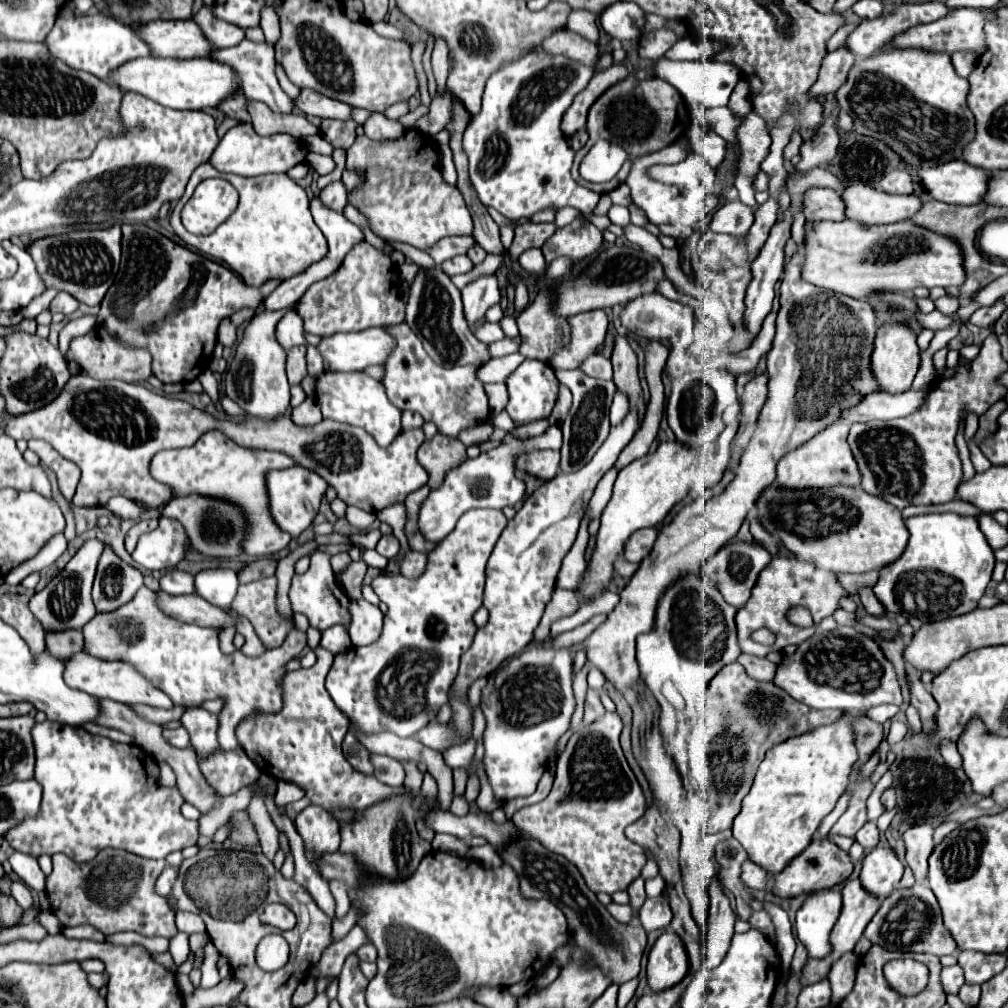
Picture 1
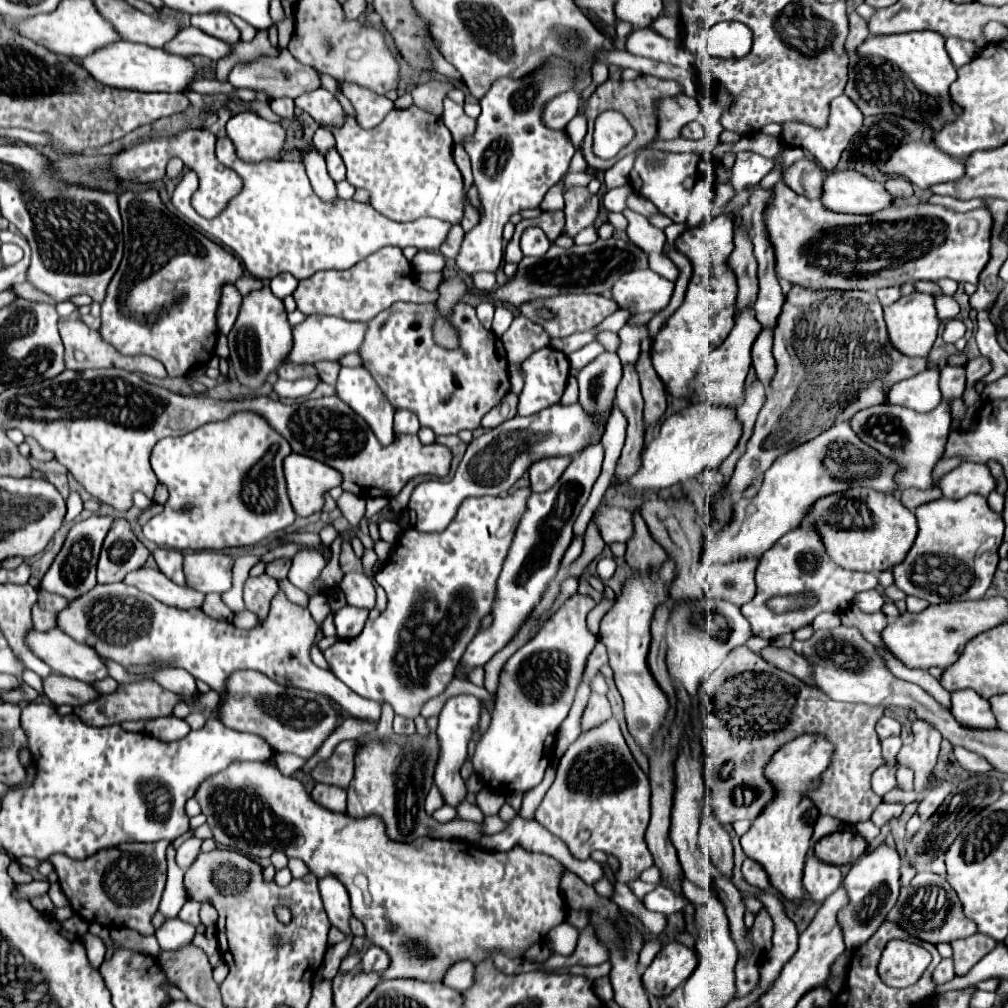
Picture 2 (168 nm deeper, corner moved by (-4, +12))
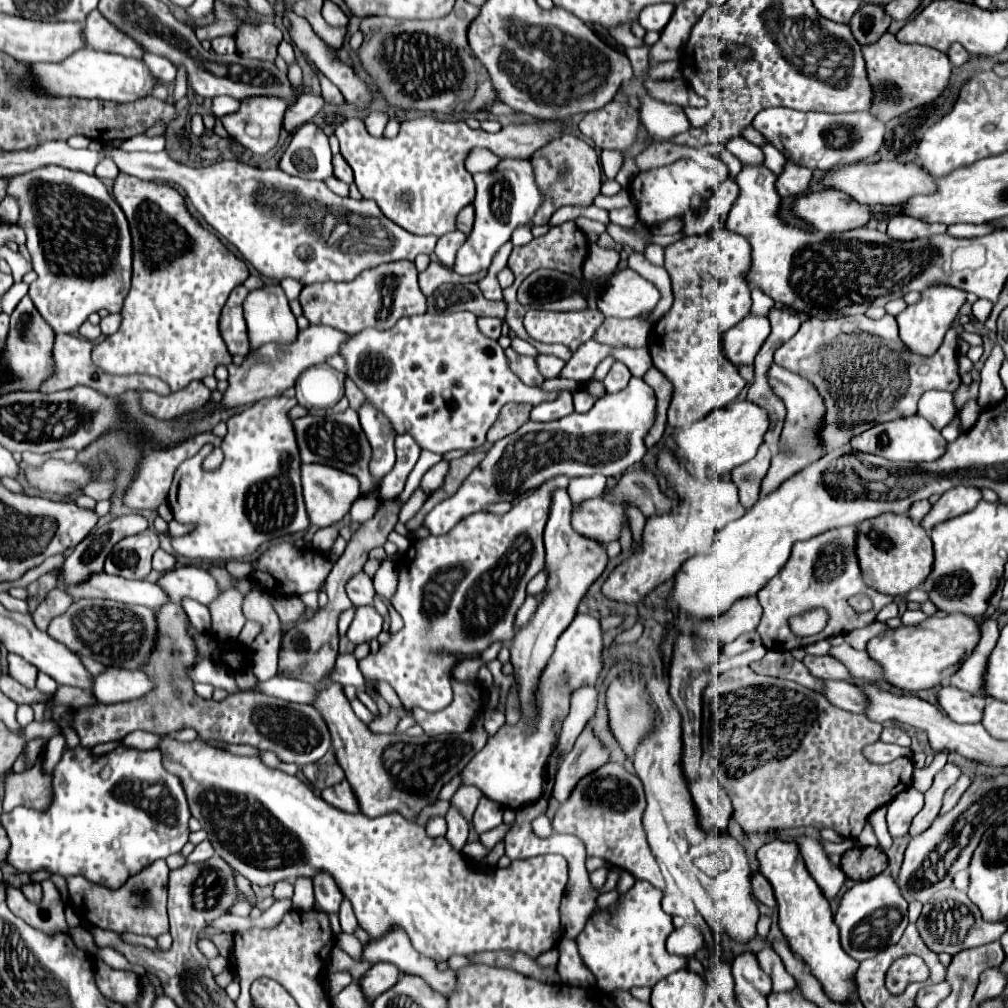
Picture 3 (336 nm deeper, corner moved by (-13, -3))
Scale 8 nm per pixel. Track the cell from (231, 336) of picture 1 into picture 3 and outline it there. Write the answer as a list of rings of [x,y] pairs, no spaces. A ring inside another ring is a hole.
[[[243,285],[235,287],[229,295],[229,301],[223,307],[221,319],[219,319],[219,331],[221,337],[229,349],[229,353],[239,359],[249,353],[249,335],[247,325],[243,319],[243,301],[247,297],[247,289]]]

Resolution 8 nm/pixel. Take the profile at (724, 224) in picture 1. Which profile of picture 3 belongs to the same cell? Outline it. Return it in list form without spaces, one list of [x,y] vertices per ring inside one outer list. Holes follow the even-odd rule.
[[[749,313],[737,327],[731,327],[725,331],[725,335],[721,335],[721,349],[733,365],[753,365],[753,359],[761,349],[761,343],[767,339],[769,331],[771,329],[767,317]]]

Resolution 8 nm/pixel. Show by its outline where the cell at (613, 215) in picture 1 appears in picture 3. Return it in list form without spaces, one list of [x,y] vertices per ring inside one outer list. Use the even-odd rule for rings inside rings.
[[[623,207],[623,209],[613,209],[609,211],[611,223],[623,225],[623,227],[633,227],[637,223],[637,213],[633,207]]]

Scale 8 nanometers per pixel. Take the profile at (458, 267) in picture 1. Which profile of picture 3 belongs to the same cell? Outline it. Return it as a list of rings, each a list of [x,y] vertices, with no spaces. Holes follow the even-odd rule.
[[[451,231],[449,235],[443,235],[443,237],[439,237],[439,241],[437,241],[437,247],[435,247],[435,255],[437,255],[437,259],[443,263],[443,265],[447,265],[447,267],[453,267],[453,261],[455,261],[455,253],[457,253],[457,249],[465,243],[465,235],[461,233],[461,231]]]

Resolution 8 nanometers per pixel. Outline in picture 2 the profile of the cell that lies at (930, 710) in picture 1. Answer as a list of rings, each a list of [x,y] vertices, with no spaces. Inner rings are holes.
[[[916,720],[912,724],[912,732],[914,732],[914,742],[900,750],[898,762],[900,766],[914,770],[914,792],[920,794],[928,786],[932,768],[936,764],[936,756],[940,752],[942,736],[926,720]]]

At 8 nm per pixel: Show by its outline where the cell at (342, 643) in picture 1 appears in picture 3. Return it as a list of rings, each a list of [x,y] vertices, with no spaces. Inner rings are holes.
[[[373,605],[357,607],[353,623],[347,631],[347,637],[359,645],[359,643],[375,639],[381,633],[381,629],[383,629],[383,617],[377,613]]]

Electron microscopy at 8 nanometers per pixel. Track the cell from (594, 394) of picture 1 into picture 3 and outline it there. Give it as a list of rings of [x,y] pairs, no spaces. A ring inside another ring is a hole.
[[[615,361],[611,371],[607,373],[607,377],[603,379],[603,383],[605,383],[607,393],[613,393],[613,391],[621,391],[629,383],[629,379],[631,379],[631,373],[629,373],[627,365]]]

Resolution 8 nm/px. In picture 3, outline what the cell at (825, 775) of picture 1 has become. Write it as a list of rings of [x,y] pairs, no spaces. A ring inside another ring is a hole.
[[[771,841],[757,851],[757,859],[759,859],[759,871],[773,885],[775,899],[779,905],[779,929],[785,941],[789,943],[791,951],[811,969],[811,973],[823,985],[823,991],[831,1001],[847,1005],[853,993],[857,991],[855,973],[859,963],[841,949],[839,929],[833,923],[829,901],[823,897],[823,891],[809,875],[797,845]]]

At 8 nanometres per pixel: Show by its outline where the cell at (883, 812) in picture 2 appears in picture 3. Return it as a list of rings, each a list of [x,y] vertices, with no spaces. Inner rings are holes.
[[[915,787],[901,791],[889,805],[887,805],[887,825],[891,837],[903,837],[909,831],[913,817],[923,809],[923,793]]]

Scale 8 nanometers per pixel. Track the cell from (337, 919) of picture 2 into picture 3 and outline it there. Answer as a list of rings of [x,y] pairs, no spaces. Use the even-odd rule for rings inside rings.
[[[321,871],[321,875],[313,875],[311,881],[313,881],[315,905],[327,913],[339,913],[343,895],[341,895],[337,883],[333,883],[333,877],[327,871]]]

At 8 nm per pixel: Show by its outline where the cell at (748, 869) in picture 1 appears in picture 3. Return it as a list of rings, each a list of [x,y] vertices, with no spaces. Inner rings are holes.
[[[753,873],[753,879],[751,879],[751,885],[753,885],[753,895],[759,903],[767,905],[767,907],[775,907],[775,895],[773,895],[773,889],[771,889],[771,883],[761,875],[761,873]]]

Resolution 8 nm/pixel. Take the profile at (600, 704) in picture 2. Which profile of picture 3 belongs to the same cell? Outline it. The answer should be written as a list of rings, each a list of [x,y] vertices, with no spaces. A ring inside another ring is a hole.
[[[585,729],[557,769],[553,797],[563,803],[571,795],[573,785],[577,785],[583,775],[597,771],[597,767],[601,767],[607,757],[607,749],[597,741],[597,737],[589,729]]]

